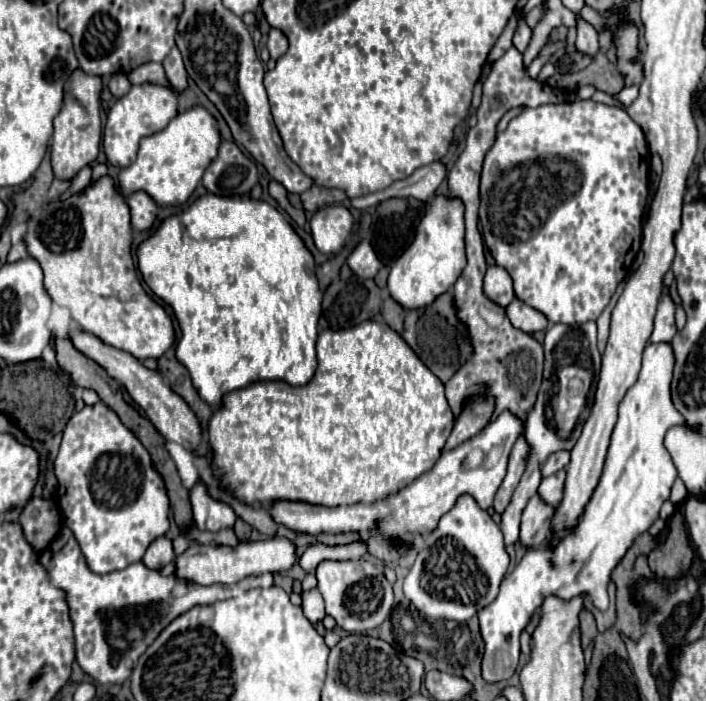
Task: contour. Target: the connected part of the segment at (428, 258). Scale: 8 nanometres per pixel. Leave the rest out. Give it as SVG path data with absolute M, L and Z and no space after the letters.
M437 196L427 202L427 212L417 226L417 238L413 240L413 246L409 246L409 250L405 250L405 254L401 254L391 266L387 280L391 298L405 310L417 310L433 304L441 294L445 294L465 268L463 236L463 204L459 200Z

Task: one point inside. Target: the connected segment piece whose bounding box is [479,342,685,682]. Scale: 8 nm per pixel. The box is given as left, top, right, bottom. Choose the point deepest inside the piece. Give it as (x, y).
(638, 474)

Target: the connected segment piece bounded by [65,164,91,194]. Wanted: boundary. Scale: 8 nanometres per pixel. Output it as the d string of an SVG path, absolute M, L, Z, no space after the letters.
M87 164L85 168L79 170L79 174L73 178L71 188L65 190L65 194L77 194L77 192L81 192L89 182L91 182L91 164Z

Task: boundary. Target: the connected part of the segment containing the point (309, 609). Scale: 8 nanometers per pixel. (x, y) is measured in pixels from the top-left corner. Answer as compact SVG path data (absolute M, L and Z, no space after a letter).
M317 590L305 592L303 594L303 614L311 620L311 622L319 622L325 618L325 608L323 608L323 598Z

